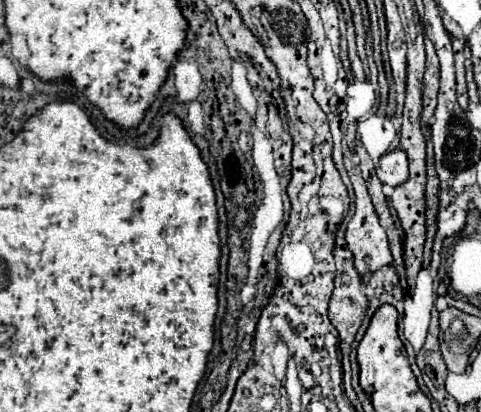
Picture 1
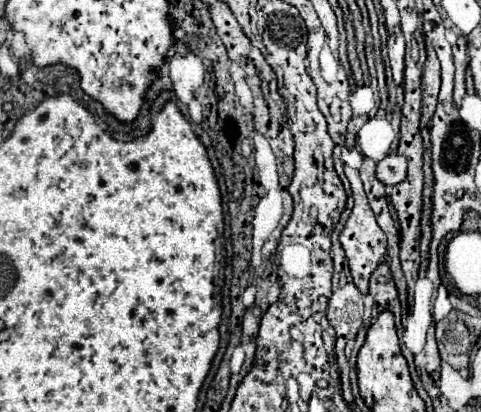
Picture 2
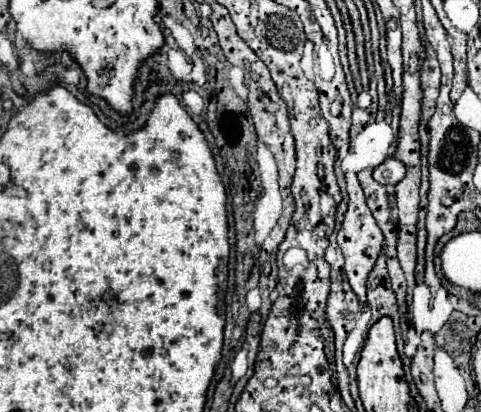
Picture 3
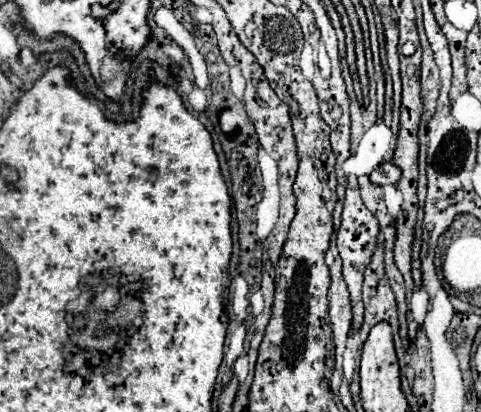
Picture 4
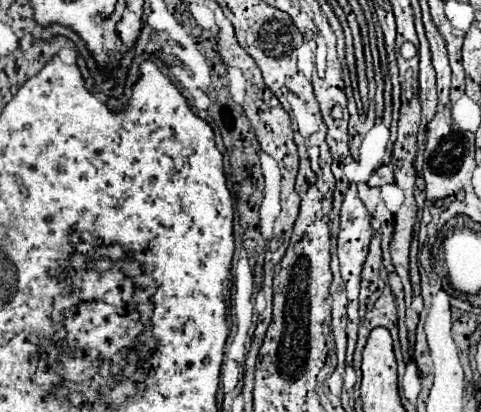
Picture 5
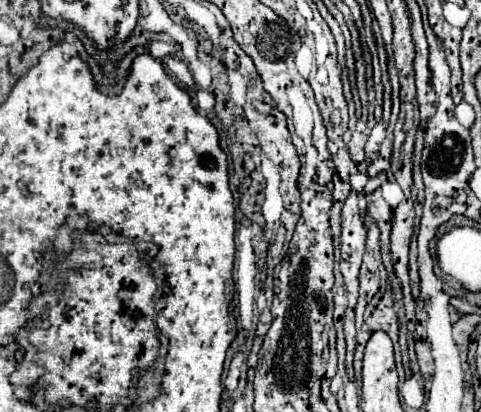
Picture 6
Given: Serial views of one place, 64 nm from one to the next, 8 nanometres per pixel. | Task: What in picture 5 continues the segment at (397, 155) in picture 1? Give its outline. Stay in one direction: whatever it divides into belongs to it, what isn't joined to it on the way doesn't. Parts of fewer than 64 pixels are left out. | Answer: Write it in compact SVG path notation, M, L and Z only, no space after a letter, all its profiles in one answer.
M380 166L368 180L368 186L384 186L384 184L392 184L394 182L394 174L390 166Z

